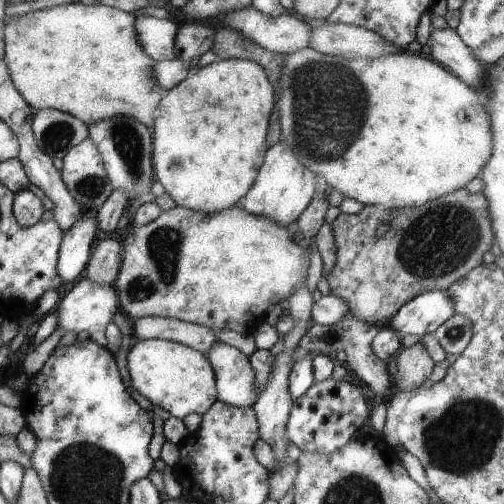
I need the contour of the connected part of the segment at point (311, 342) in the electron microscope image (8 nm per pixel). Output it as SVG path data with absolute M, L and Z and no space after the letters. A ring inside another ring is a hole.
M351 315L344 316L338 323L331 326L312 323L293 355L294 363L306 354L314 356L322 354L335 357L339 351L343 350L348 355L346 367L352 370L358 378L361 378L362 382L366 382L380 401L388 400L390 394L393 393L393 389L395 389L392 376L389 373L389 366L386 361L378 359L371 348L380 328L381 325L379 324L364 323L354 319Z

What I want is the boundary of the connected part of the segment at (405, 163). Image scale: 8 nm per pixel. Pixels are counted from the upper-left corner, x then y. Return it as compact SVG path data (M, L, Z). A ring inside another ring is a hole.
M304 48L292 54L287 54L282 66L280 76L280 112L281 138L287 146L292 146L294 154L298 156L299 162L313 174L321 176L329 186L340 192L345 198L358 201L366 205L382 206L389 210L399 210L405 207L420 207L426 202L446 195L447 193L463 189L468 180L483 170L487 161L491 158L491 151L494 149L492 139L492 128L488 124L488 114L484 106L478 100L478 94L473 88L468 88L461 78L454 76L453 72L444 70L440 64L426 60L422 56L412 56L412 52L405 50L398 54L382 56L382 58L359 58L345 59L336 55L325 55L311 48Z

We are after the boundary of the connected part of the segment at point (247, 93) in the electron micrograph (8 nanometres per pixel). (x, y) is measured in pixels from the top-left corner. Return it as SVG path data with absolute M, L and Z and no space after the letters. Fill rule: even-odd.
M222 59L220 62L212 62L208 66L193 71L185 80L164 94L158 109L155 110L155 125L153 126L155 150L152 152L152 162L155 163L156 179L164 186L165 192L176 201L176 205L211 214L234 207L240 198L251 190L262 168L264 154L266 154L266 130L270 122L270 112L275 110L275 94L275 87L272 86L271 79L268 78L264 67L251 60L242 59Z

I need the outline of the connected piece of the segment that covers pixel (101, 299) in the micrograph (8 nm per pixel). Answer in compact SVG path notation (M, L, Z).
M88 278L80 280L70 292L65 294L60 304L56 307L55 314L58 316L58 324L56 329L60 331L80 333L88 331L91 338L100 344L106 344L104 331L107 325L113 321L113 317L119 310L118 292L114 286L103 286L91 282Z

